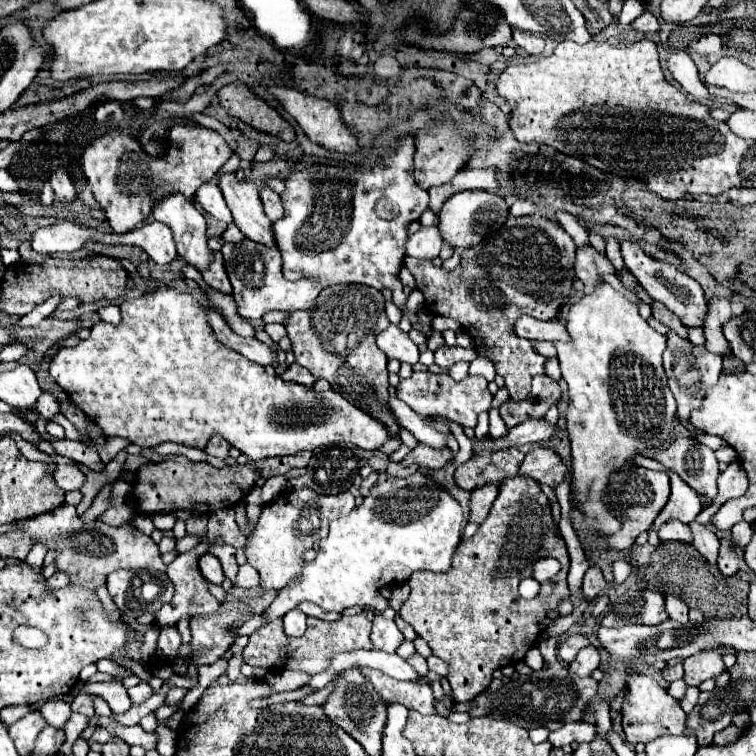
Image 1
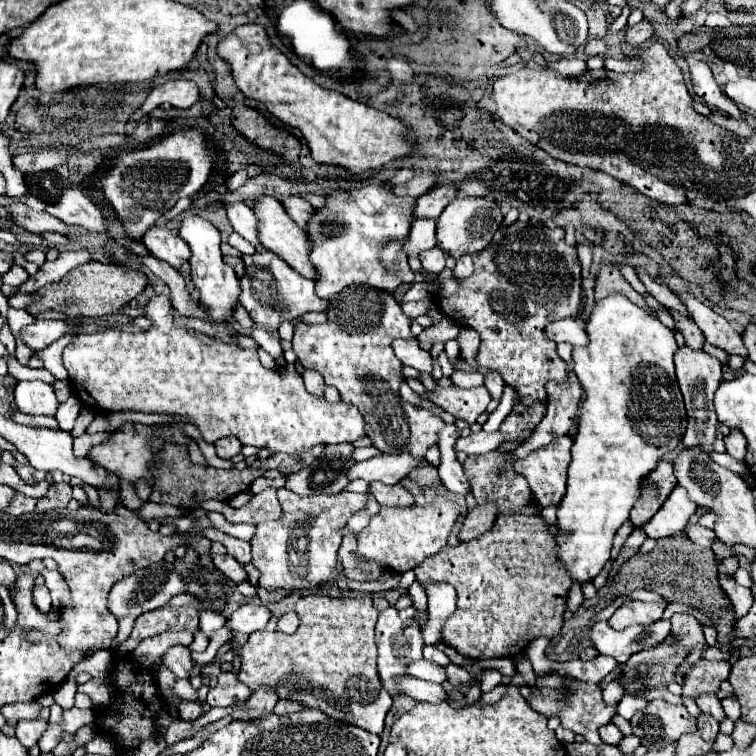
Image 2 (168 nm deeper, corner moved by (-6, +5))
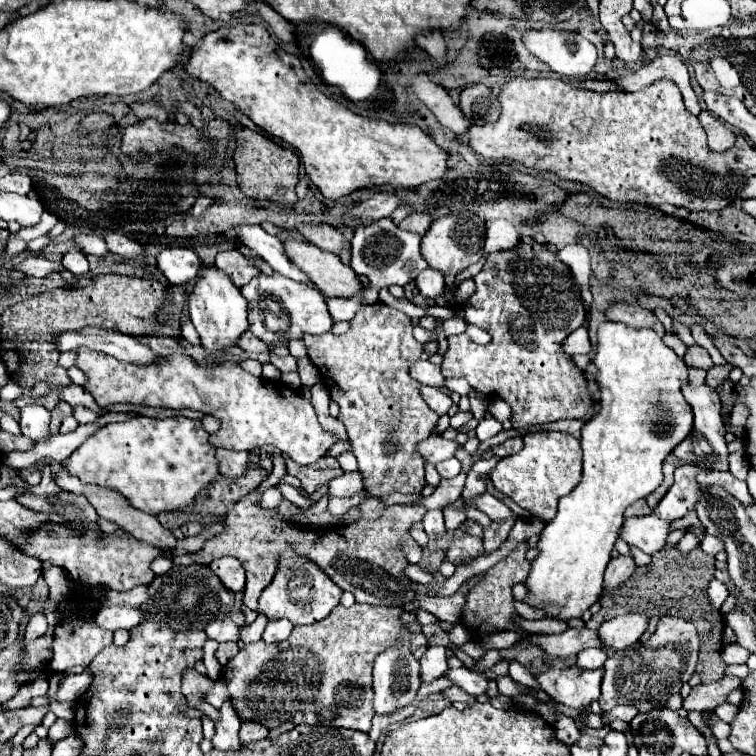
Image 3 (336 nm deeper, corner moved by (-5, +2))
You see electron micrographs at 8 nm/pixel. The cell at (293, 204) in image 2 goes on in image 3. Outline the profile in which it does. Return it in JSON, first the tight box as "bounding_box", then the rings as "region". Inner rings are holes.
{"bounding_box":[298,225,350,255],"region":[[[302,225],[302,227],[298,227],[298,233],[302,233],[304,239],[308,239],[310,243],[314,243],[320,249],[334,253],[334,255],[340,255],[346,247],[350,247],[350,243],[344,239],[344,235],[330,225]]]}

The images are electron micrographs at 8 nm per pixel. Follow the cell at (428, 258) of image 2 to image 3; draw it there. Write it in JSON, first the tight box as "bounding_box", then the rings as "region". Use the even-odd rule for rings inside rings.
{"bounding_box":[416,269,444,301],"region":[[[424,269],[416,277],[416,287],[424,299],[434,301],[444,293],[444,275],[438,273],[436,269]]]}

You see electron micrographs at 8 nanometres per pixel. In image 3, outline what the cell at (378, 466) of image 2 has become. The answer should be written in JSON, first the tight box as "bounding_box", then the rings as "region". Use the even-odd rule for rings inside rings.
{"bounding_box":[328,471,362,497],"region":[[[358,471],[344,473],[342,477],[336,477],[328,483],[328,497],[352,497],[358,491],[362,491],[362,477]]]}

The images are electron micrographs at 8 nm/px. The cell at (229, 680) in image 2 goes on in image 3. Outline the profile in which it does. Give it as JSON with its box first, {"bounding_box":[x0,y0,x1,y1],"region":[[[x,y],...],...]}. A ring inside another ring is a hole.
{"bounding_box":[212,701,240,751],"region":[[[224,701],[222,709],[220,709],[220,721],[216,723],[216,735],[212,739],[214,749],[236,751],[240,747],[238,729],[240,729],[238,715],[234,713],[234,709],[230,709],[230,701]]]}

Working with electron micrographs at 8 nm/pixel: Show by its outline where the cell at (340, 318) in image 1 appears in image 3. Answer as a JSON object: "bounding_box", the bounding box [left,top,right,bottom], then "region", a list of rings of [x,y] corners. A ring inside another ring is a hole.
{"bounding_box":[304,305,438,497],"region":[[[362,305],[348,333],[310,335],[304,339],[304,343],[312,363],[320,369],[324,383],[328,383],[332,399],[340,405],[338,421],[342,421],[348,431],[352,453],[358,459],[358,471],[362,473],[368,495],[384,497],[394,491],[404,495],[420,493],[424,487],[424,461],[414,453],[414,445],[432,435],[430,431],[434,429],[438,415],[422,399],[420,383],[410,377],[410,367],[420,359],[424,351],[422,343],[412,337],[410,317],[388,305],[378,311],[370,305]]]}

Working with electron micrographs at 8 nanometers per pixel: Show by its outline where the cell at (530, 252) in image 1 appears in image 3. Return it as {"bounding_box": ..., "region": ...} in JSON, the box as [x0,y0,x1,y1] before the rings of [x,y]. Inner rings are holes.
{"bounding_box":[442,241,594,437],"region":[[[520,241],[514,249],[490,253],[474,281],[476,293],[460,305],[460,315],[466,323],[486,329],[492,339],[488,345],[474,345],[466,333],[448,337],[442,375],[446,379],[464,377],[476,391],[484,393],[488,399],[504,399],[512,407],[512,427],[520,433],[520,437],[524,437],[524,431],[528,427],[542,427],[544,423],[560,419],[590,419],[594,415],[594,401],[588,391],[586,375],[562,349],[564,339],[586,321],[586,309],[580,297],[580,289],[576,287],[568,265],[564,265],[556,257],[556,253],[548,251],[544,245]]]}

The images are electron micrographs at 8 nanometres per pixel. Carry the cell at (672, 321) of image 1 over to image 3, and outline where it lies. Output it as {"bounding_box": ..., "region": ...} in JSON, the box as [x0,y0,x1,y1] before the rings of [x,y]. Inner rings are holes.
{"bounding_box":[684,347,714,371],"region":[[[688,347],[684,361],[688,367],[696,367],[696,369],[704,369],[704,371],[714,367],[714,363],[712,363],[712,359],[704,347]]]}

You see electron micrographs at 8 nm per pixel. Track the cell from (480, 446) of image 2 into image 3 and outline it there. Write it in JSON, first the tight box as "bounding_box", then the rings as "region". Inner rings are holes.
{"bounding_box":[416,435,458,463],"region":[[[434,435],[434,437],[428,437],[424,441],[420,441],[416,445],[416,453],[428,461],[428,463],[440,463],[444,459],[450,459],[454,457],[454,451],[458,449],[458,443],[456,441],[448,441],[448,439],[442,439],[440,435]]]}

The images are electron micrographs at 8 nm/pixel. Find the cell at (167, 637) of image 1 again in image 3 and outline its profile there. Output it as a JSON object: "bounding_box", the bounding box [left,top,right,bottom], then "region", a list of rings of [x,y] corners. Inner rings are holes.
{"bounding_box":[182,671,214,709],"region":[[[198,671],[186,673],[186,677],[182,679],[182,693],[186,695],[190,707],[196,709],[196,705],[200,701],[204,701],[204,697],[212,689],[212,685],[214,685],[214,681],[210,677],[206,677],[206,675],[200,675]]]}

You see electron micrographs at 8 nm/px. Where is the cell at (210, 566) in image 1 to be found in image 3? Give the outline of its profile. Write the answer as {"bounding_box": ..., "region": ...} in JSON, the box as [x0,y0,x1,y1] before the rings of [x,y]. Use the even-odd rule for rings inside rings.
{"bounding_box":[210,557,246,593],"region":[[[222,557],[218,561],[212,561],[210,569],[214,569],[214,573],[222,581],[222,585],[226,585],[226,589],[230,589],[234,593],[244,591],[244,581],[246,579],[244,579],[244,569],[242,569],[238,559]]]}

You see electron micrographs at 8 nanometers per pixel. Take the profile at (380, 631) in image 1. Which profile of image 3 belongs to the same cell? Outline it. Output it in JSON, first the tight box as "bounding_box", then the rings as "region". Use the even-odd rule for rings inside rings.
{"bounding_box":[374,641,420,715],"region":[[[406,641],[402,645],[396,645],[394,649],[386,649],[386,653],[376,657],[374,663],[374,713],[376,715],[390,715],[398,709],[404,709],[414,703],[416,693],[420,689],[418,679],[418,659],[414,659],[412,651],[406,649]]]}

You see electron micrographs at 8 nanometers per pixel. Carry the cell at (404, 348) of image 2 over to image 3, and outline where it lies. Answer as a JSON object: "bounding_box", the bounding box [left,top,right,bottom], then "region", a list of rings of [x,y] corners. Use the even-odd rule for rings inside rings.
{"bounding_box":[410,359,444,389],"region":[[[420,359],[418,363],[414,363],[412,369],[410,369],[410,375],[416,381],[420,381],[422,385],[430,385],[430,387],[436,387],[436,389],[444,387],[444,377],[440,373],[440,365],[432,365],[430,361]]]}

